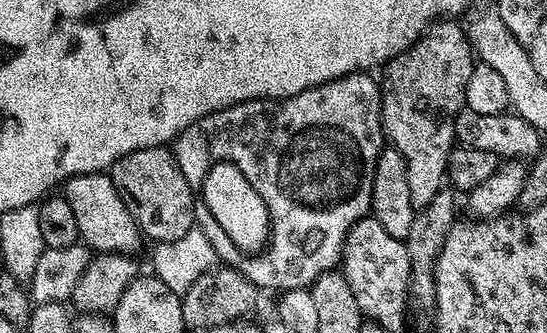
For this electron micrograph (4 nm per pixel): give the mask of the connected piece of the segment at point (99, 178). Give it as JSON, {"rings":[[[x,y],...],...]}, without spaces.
{"rings":[[[110,174],[75,175],[67,180],[65,194],[77,217],[80,240],[95,253],[135,253],[141,240],[139,226],[121,201]]]}

